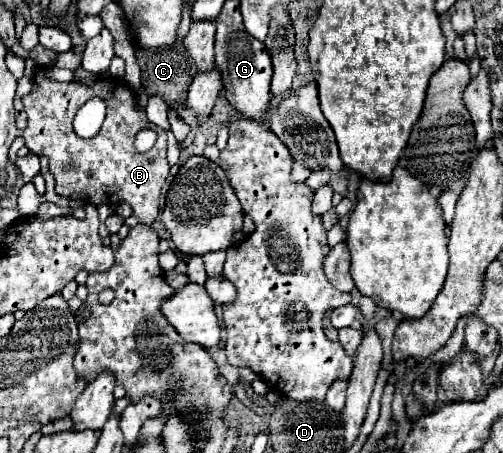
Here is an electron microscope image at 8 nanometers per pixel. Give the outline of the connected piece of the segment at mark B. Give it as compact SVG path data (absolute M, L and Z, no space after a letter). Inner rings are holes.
M36 69L32 91L22 97L22 105L28 115L28 125L24 129L26 147L34 155L46 155L50 159L50 173L54 175L58 195L108 207L126 201L140 223L152 225L156 221L160 189L170 171L166 159L166 131L148 121L146 111L138 107L134 91L124 79L122 83L118 79L96 79L94 85L88 87L78 81L52 81L44 69ZM92 97L100 97L106 103L106 119L98 135L80 139L72 129L72 119ZM140 129L152 129L158 135L156 145L146 153L138 153L134 147ZM74 163L78 163L78 167L74 167Z

